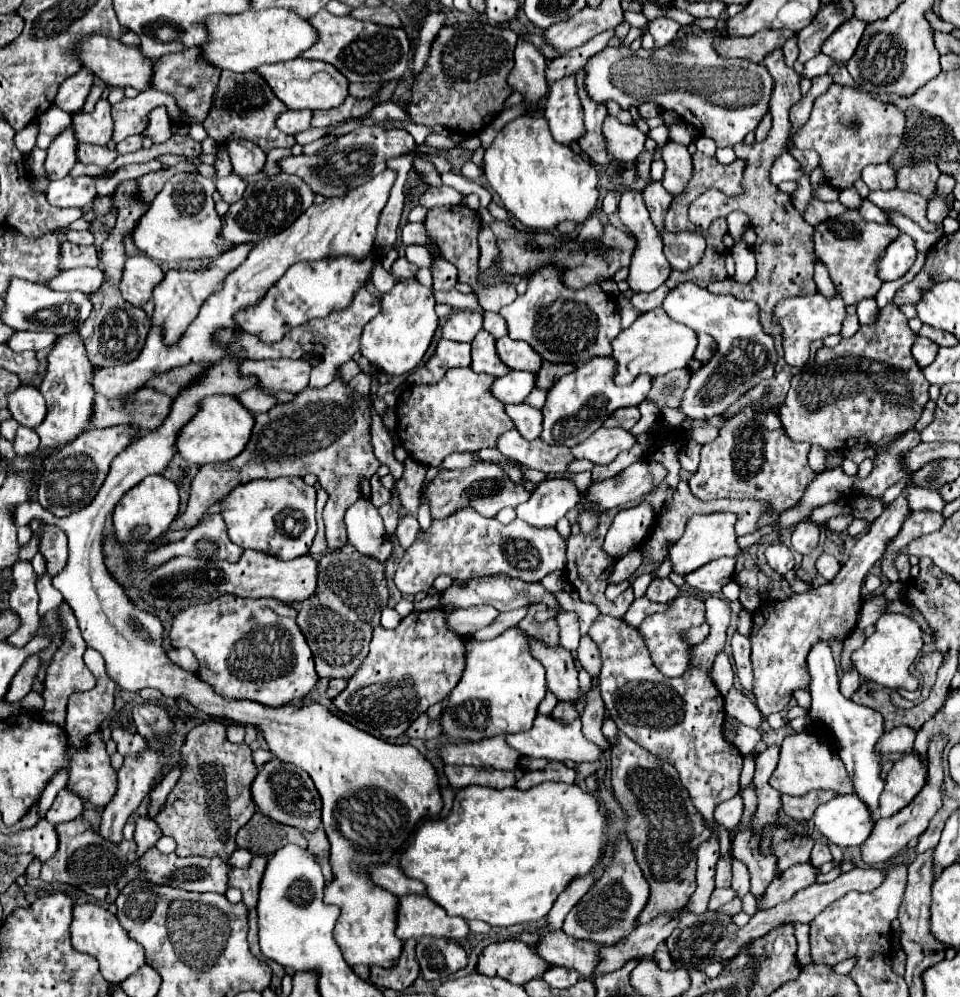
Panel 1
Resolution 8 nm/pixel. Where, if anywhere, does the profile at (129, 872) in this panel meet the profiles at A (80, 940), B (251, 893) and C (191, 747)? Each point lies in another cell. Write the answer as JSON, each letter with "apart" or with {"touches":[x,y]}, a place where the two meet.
{"A":{"touches":[98,902]},"B":{"touches":[228,877]},"C":{"touches":[201,855]}}

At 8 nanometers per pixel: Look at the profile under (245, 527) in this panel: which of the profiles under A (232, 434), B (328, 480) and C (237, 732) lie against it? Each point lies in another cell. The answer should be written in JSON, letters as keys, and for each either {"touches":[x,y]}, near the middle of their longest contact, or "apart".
{"A":"apart","B":{"touches":[262,478]},"C":"apart"}

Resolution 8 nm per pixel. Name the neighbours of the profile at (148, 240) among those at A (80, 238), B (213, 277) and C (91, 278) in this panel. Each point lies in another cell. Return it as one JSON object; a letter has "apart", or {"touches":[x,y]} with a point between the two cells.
{"A":"apart","B":{"touches":[221,254]},"C":"apart"}

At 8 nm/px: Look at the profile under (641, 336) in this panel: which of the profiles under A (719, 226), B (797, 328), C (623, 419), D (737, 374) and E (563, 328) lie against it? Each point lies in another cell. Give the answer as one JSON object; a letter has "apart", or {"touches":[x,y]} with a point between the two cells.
{"A":"apart","B":"apart","C":"apart","D":{"touches":[677,322]},"E":{"touches":[612,341]}}

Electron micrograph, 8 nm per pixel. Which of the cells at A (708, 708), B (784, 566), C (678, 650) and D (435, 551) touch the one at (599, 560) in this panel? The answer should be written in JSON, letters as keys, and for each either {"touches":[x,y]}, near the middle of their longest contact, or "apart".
{"A":{"touches":[611,616]},"B":"apart","C":"apart","D":{"touches":[566,554]}}

